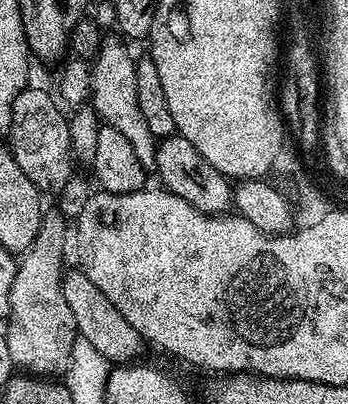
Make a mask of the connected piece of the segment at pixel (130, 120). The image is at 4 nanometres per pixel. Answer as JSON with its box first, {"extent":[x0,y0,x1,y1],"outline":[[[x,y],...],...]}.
{"extent":[90,36,158,171],"outline":[[[103,36],[99,51],[91,62],[90,103],[103,124],[115,127],[120,135],[128,139],[136,159],[150,171],[156,167],[155,151],[158,141],[152,136],[140,112],[135,73],[137,62],[124,45],[126,43],[119,36],[113,36]]]}

